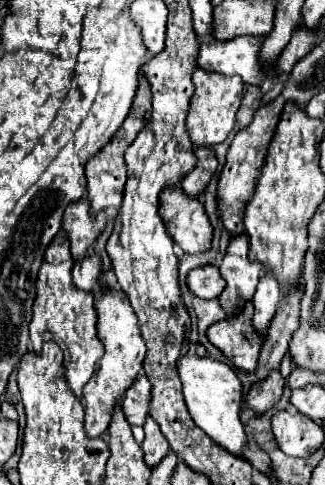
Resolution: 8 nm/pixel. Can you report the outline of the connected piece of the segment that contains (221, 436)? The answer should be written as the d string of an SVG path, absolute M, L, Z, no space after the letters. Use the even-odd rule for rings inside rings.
M181 356L179 358L179 378L183 384L183 396L187 402L187 410L193 418L193 422L207 432L219 446L227 448L231 454L241 456L243 448L247 446L247 434L245 426L241 422L241 404L243 404L243 388L237 378L237 374L219 360L211 358L199 358L199 356Z

